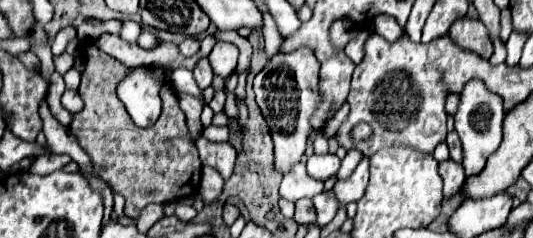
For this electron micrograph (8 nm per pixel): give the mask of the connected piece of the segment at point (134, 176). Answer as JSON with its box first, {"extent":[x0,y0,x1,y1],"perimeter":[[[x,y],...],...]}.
{"extent":[70,45,202,219],"perimeter":[[[94,45],[84,47],[84,63],[86,69],[78,87],[84,111],[74,115],[70,131],[76,135],[80,147],[90,155],[94,173],[126,199],[124,215],[136,219],[148,203],[170,203],[194,195],[200,185],[202,165],[172,87],[164,85],[162,89],[160,119],[148,129],[136,129],[132,119],[128,119],[124,105],[120,105],[116,97],[116,85],[120,77],[128,73],[128,67]]]}

